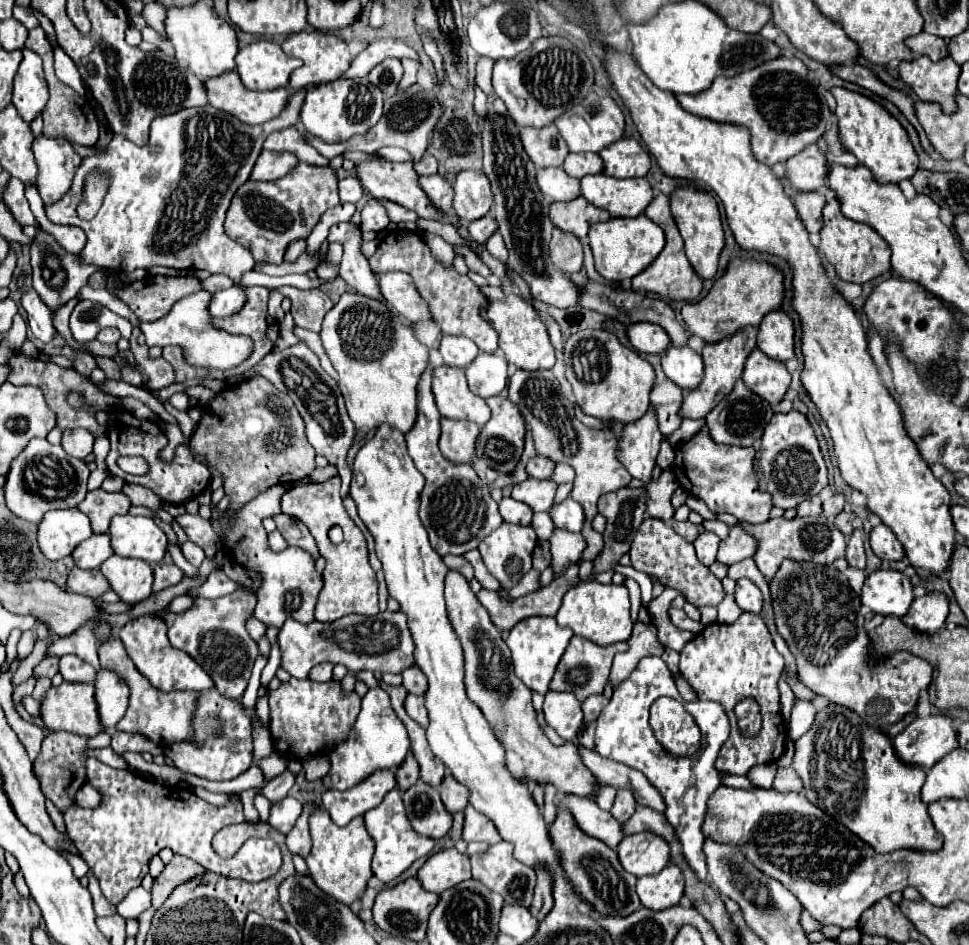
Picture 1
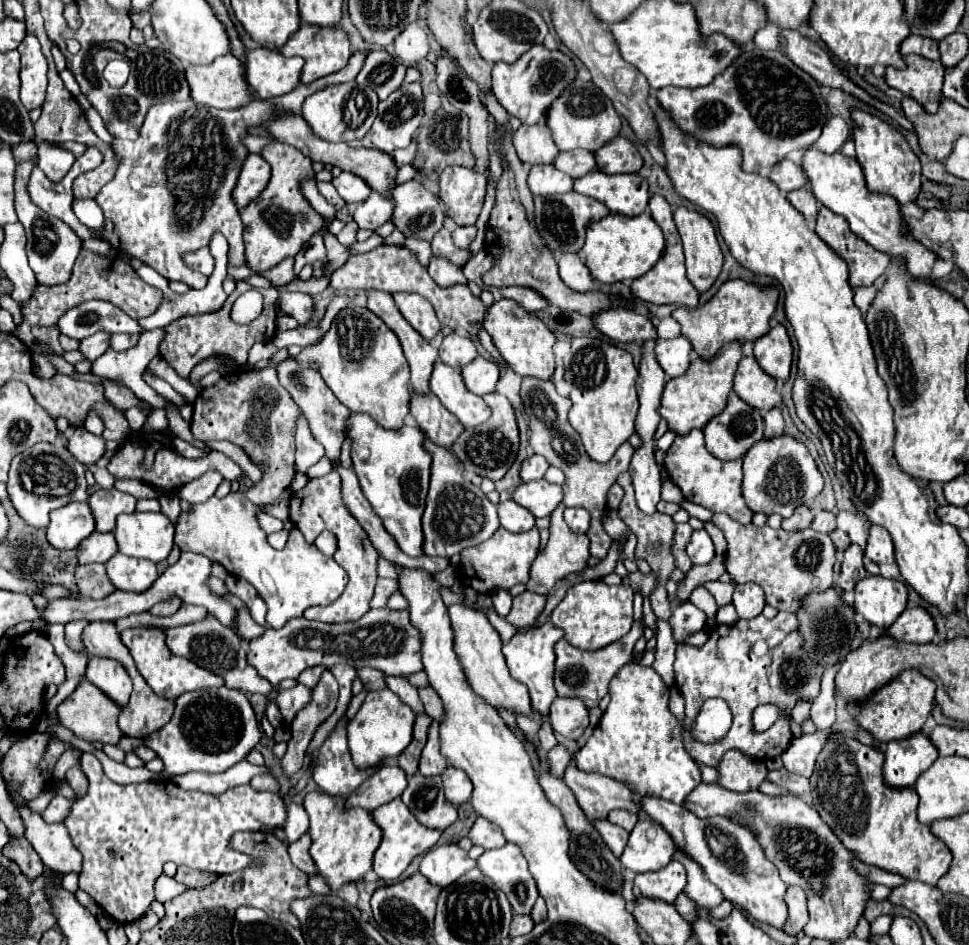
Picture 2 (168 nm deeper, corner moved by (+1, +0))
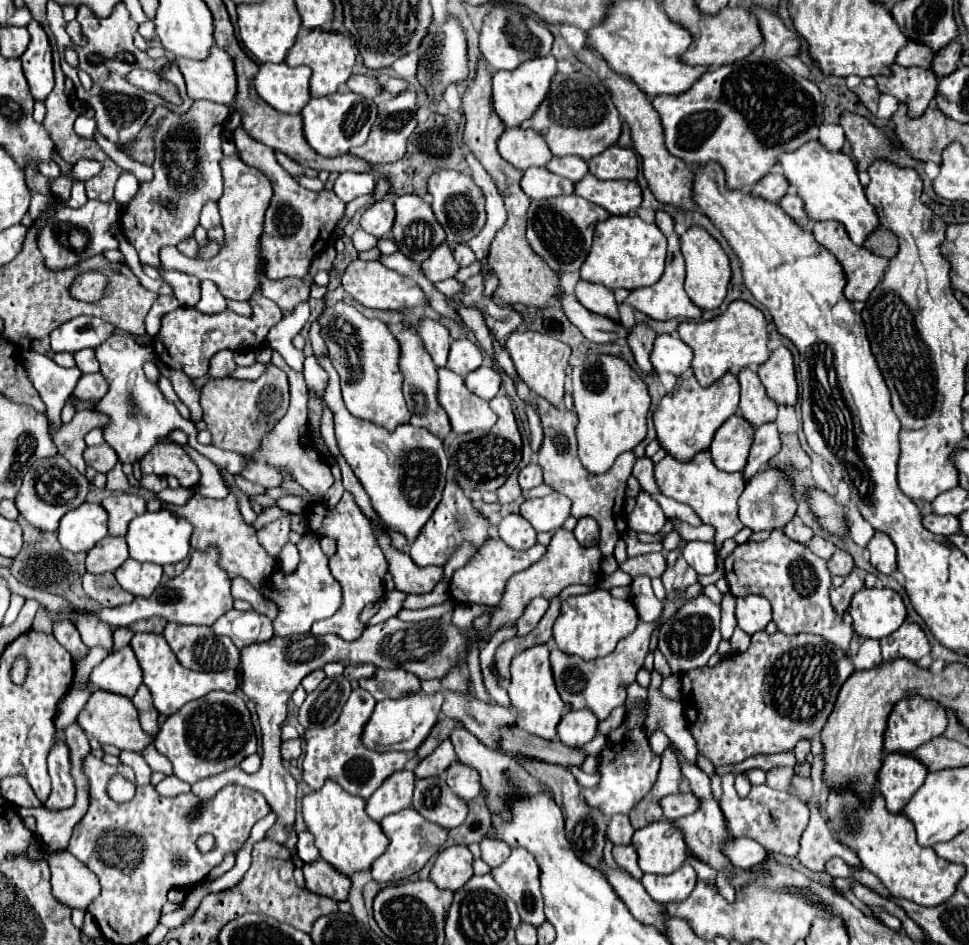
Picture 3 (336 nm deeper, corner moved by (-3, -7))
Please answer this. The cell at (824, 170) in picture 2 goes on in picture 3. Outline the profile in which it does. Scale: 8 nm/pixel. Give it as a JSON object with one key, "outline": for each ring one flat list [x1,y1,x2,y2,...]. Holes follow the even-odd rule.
{"outline":[[809,141,793,153,783,153,779,165,791,185,797,187,811,221,841,221,855,245,863,245,867,235,879,227,877,209,865,197,863,185,857,179,857,167,845,153,831,153,819,141]]}

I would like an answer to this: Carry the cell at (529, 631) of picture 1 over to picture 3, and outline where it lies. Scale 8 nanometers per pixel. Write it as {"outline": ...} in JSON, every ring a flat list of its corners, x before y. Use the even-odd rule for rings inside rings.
{"outline":[[547,643,529,647,521,653,517,653,511,661,511,683,509,683,509,697,511,703,517,709,517,727,539,735,543,739,553,739,557,737,557,723,565,711,565,703,561,701,557,689,555,689,555,681,553,681,553,671,551,671,551,663,549,663,549,647]]}

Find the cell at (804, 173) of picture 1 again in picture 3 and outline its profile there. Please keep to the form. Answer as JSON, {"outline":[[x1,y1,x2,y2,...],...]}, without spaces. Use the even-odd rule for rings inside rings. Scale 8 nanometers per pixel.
{"outline":[[769,173,769,175,765,175,763,179,759,179,755,185,753,185,753,189,751,189,751,193,753,195,757,195,757,197,763,197,763,199,767,199,767,201,781,201,781,197,785,197,785,193,787,193,787,189,789,189,789,181,785,181,785,175,783,173]]}

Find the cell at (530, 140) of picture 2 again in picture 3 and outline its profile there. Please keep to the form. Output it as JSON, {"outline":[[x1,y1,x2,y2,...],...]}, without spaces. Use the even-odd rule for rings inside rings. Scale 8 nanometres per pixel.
{"outline":[[513,127,507,129,499,139,499,153,515,169,525,171,529,167,545,167,553,159,545,139,535,129]]}

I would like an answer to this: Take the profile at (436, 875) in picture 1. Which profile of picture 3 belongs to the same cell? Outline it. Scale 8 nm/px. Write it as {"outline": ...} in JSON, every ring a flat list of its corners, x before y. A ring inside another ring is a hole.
{"outline":[[465,845,447,847,437,855,429,879,439,889,457,891,473,875,473,867,471,865,473,865,473,855]]}

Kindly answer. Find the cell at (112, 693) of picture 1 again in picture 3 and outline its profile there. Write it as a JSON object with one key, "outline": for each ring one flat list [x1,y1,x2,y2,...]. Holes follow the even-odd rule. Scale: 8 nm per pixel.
{"outline":[[127,645,121,651,113,651,111,655,107,655,91,671,91,683,99,689,131,699,139,685,143,683,141,667,131,647]]}

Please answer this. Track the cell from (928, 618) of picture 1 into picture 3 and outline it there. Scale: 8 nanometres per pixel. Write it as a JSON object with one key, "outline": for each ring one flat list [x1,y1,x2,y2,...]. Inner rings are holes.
{"outline":[[903,623,897,629,897,633,881,641,881,647,883,647,883,661,891,661,895,657,919,661,921,657,931,653,929,639,917,623]]}

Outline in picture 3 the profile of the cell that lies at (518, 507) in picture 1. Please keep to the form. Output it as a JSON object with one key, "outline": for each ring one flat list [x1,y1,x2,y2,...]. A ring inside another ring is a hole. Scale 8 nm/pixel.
{"outline":[[509,513,503,517,497,533,513,549,529,549,537,541,537,531,519,513]]}

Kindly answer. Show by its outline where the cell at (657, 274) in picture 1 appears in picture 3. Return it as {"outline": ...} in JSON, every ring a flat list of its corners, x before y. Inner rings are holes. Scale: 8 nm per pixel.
{"outline":[[657,211,655,213,657,217,657,227,663,231,663,235,667,237,667,243,669,243,669,251,667,251,667,265,665,265,665,273,663,277,651,285,651,287,641,287,641,289,635,289,629,293,627,297,627,303,633,305,637,311,649,315,651,319,657,321,667,321,667,319,673,319,673,317,681,317,681,319,699,319,701,317,701,309,697,305,693,305,693,301,687,297,685,289,683,289,683,281,685,281,685,261,683,261,683,255,681,255,681,249,679,249,679,237,673,229,673,219,669,213,665,211]]}

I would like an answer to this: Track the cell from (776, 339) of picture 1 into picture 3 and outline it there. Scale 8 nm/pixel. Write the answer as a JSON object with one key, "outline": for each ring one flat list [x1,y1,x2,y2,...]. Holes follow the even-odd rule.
{"outline":[[781,345,771,357,757,369,761,383,767,389,767,395,777,401,777,405,795,405,797,403,797,381,791,351]]}

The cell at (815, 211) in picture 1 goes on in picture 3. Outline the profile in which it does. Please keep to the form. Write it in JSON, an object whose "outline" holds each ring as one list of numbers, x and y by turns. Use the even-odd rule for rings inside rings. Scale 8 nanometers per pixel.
{"outline":[[787,193,781,201,779,201,779,205,785,209,785,213,789,213,805,231,811,231,811,227,813,227,813,223,809,221,809,215,805,213,805,205,803,205,803,201,801,201,801,197,797,197,797,193]]}

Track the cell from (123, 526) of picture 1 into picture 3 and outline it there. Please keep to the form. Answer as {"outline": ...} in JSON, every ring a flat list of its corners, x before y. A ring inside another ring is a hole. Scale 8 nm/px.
{"outline":[[161,509,157,513,143,513,129,523,129,531,125,535,127,545,129,545,129,557,137,559,141,563,149,561,149,563,157,563,157,565,183,561,189,555,191,531,193,531,193,527,187,521,175,517,169,509]]}

